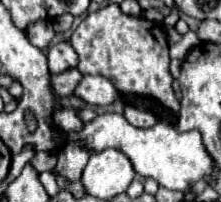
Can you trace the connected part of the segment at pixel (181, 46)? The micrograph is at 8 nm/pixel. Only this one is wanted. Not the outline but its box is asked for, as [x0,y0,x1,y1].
[169,30,199,60]

